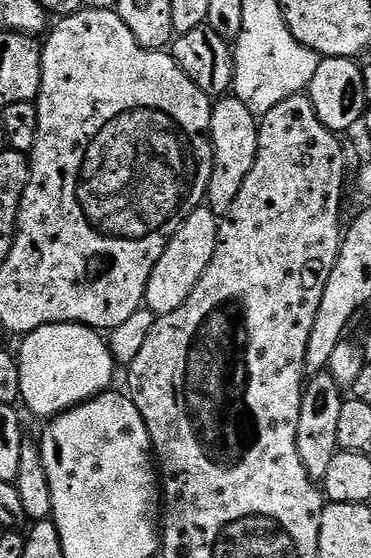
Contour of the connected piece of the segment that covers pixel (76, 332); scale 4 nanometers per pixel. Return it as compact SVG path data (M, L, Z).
M51 322L39 326L23 335L18 353L20 367L20 396L19 401L28 405L32 414L40 418L51 420L93 398L103 394L109 389L112 382L112 362L114 363L114 350L111 345L104 343L105 335L91 326L84 326L81 322Z

